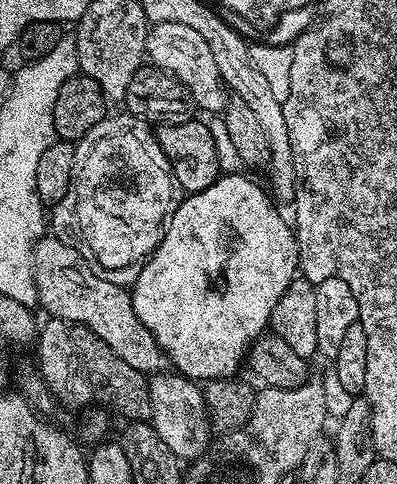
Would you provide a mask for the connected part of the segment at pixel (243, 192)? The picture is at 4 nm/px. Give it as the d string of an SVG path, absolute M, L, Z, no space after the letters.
M227 173L218 177L215 183L211 183L211 187L207 187L198 193L188 194L182 200L181 206L175 211L175 215L169 219L169 224L165 226L165 234L161 236L161 241L157 244L156 249L149 254L144 264L136 270L136 272L138 271L137 282L131 285L135 315L139 315L143 327L147 327L147 331L151 331L155 343L161 348L161 352L165 354L168 364L170 366L173 364L174 367L172 366L172 368L180 376L188 377L189 380L198 383L206 383L221 378L232 378L237 373L235 371L240 365L242 368L249 346L269 329L271 311L275 311L275 303L279 303L283 291L287 291L287 287L299 273L296 232L291 228L290 222L286 218L286 222L281 218L280 211L276 209L278 206L271 200L270 194L264 188L261 190L251 178L245 176L249 175Z

